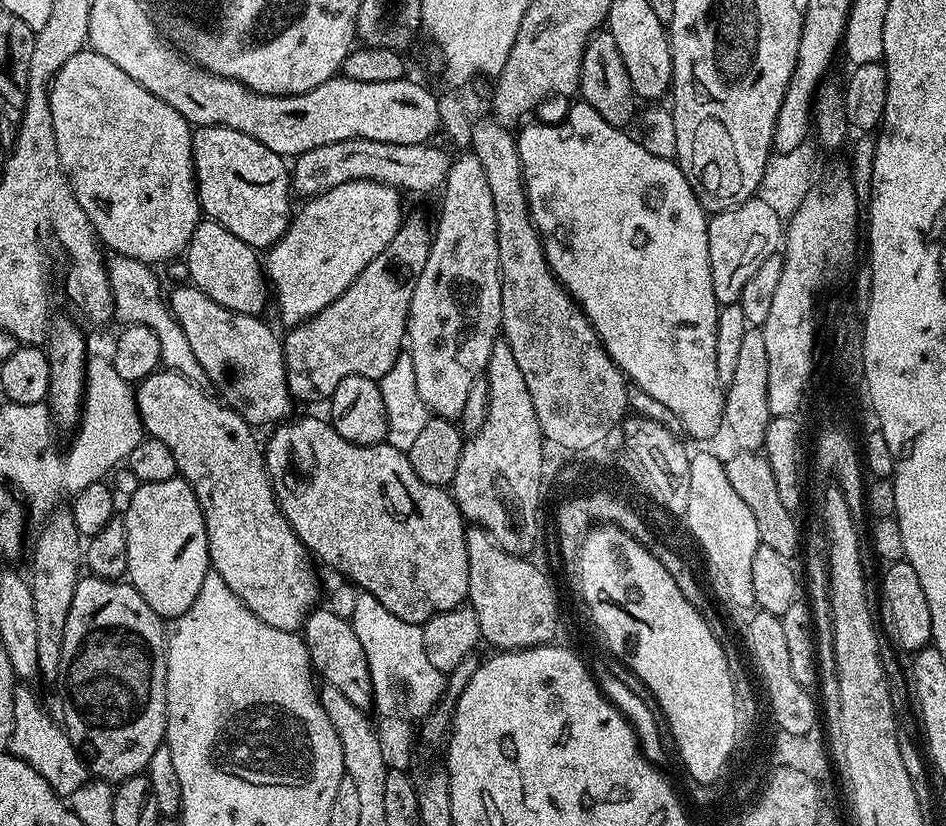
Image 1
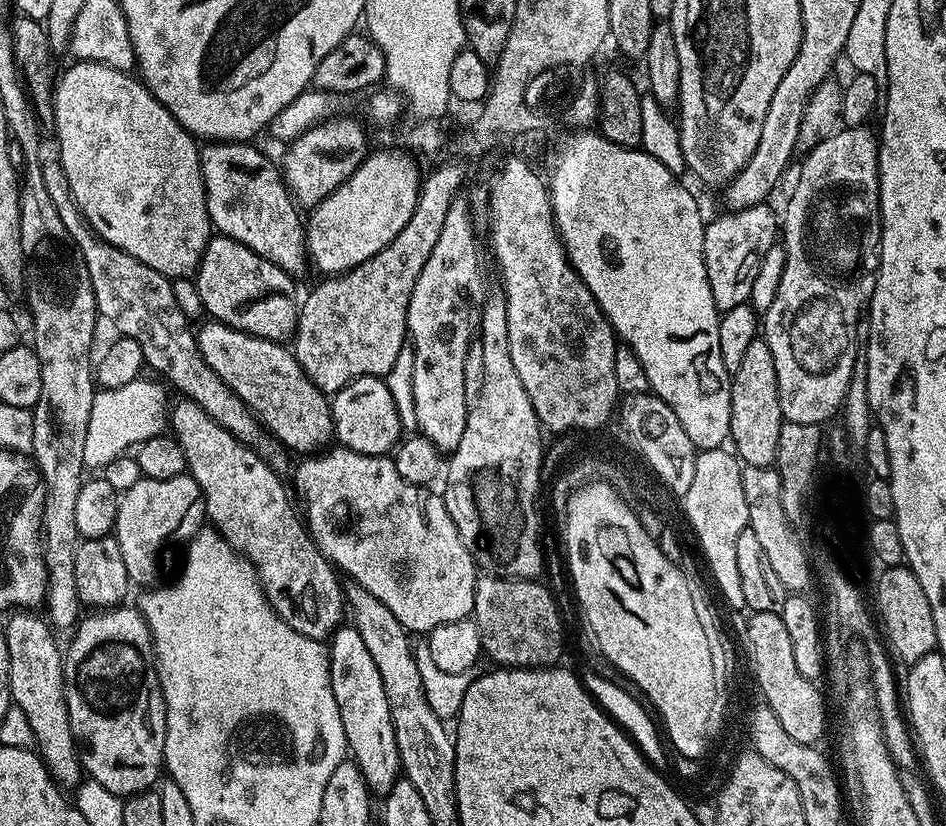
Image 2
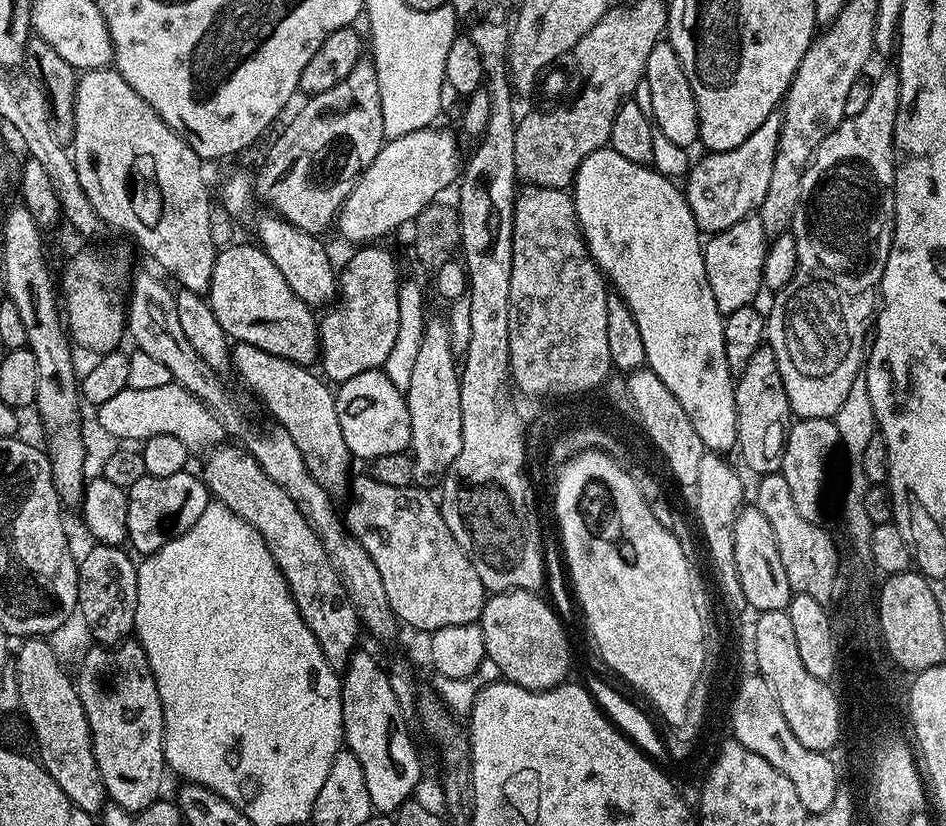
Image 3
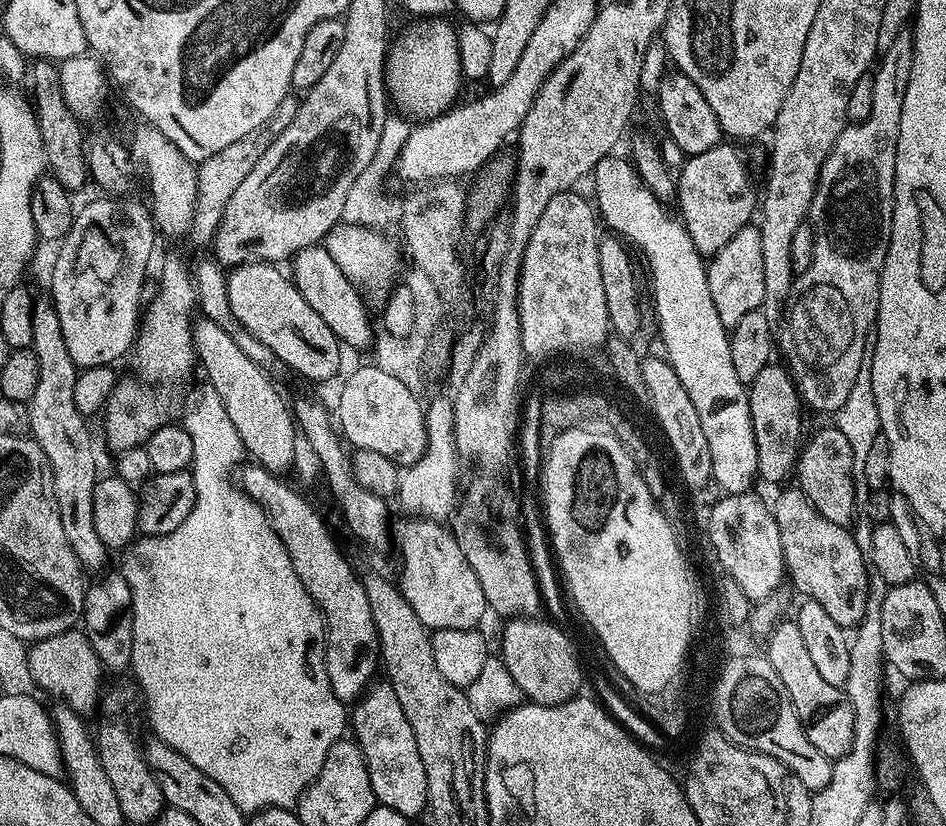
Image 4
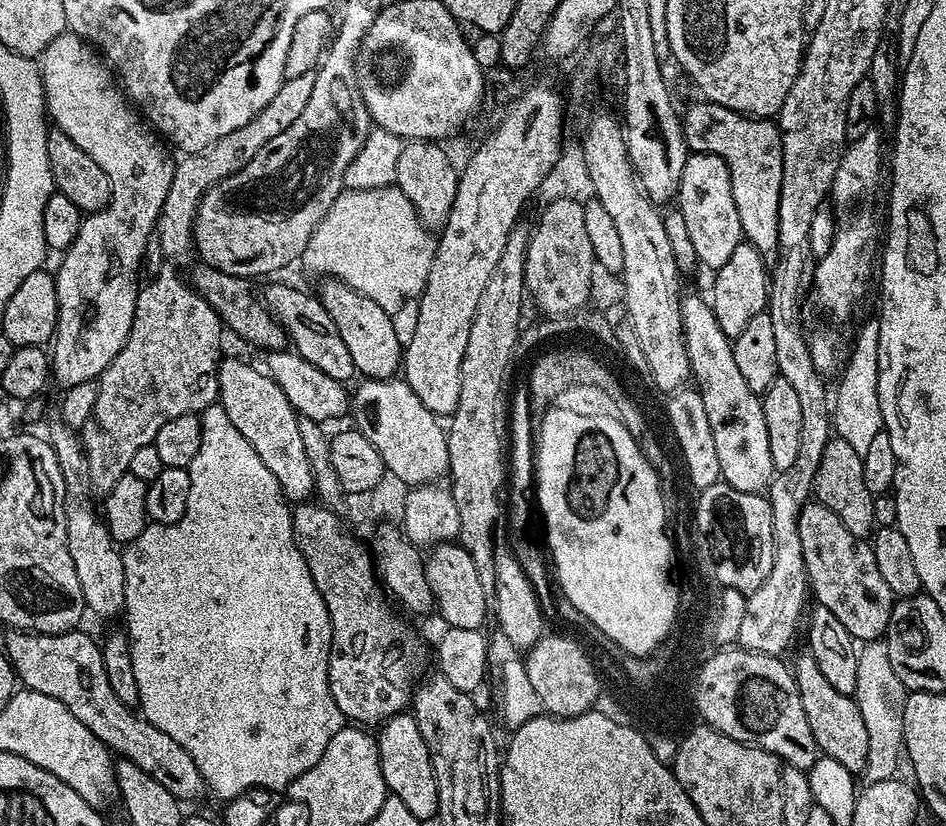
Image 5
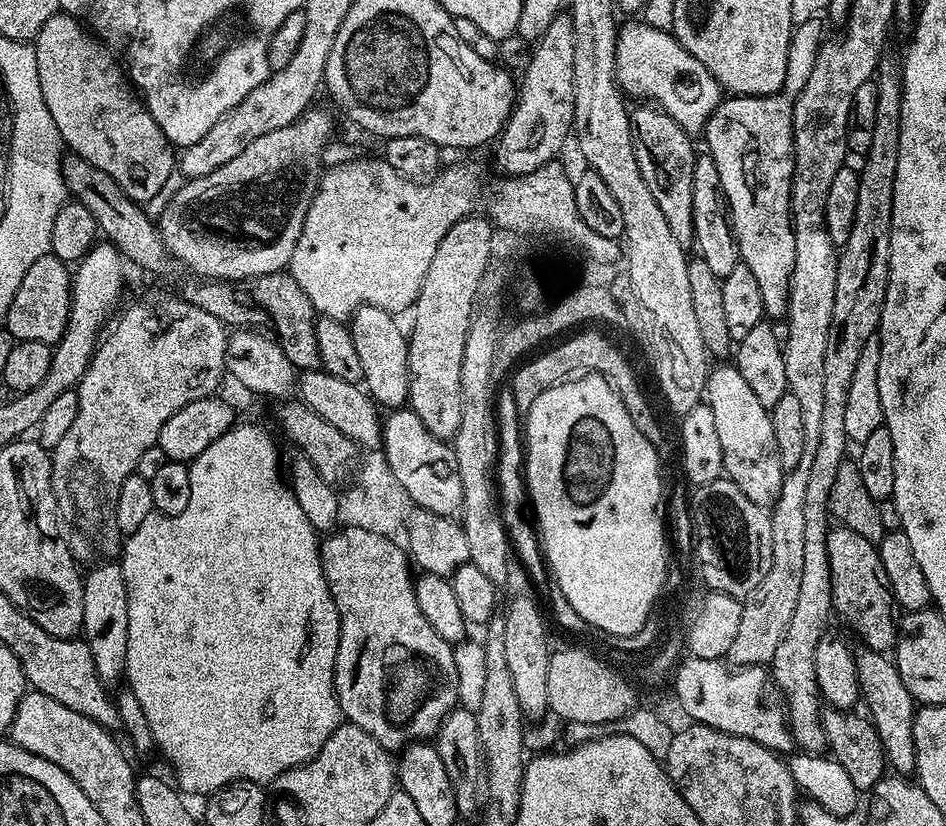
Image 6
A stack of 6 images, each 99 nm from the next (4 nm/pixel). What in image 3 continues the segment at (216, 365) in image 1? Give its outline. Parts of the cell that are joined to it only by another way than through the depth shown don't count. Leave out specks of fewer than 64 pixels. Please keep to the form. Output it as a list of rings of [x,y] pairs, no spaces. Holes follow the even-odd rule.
[[[237,343],[231,349],[230,364],[240,371],[249,390],[268,407],[269,414],[276,419],[273,421],[294,438],[302,458],[306,458],[306,470],[314,474],[314,482],[333,498],[339,498],[343,492],[345,495],[350,488],[348,467],[354,463],[354,457],[346,446],[346,438],[342,438],[342,426],[338,426],[333,389],[328,389],[329,385],[319,375],[316,377],[311,367],[266,354],[266,350],[258,350],[258,346]]]

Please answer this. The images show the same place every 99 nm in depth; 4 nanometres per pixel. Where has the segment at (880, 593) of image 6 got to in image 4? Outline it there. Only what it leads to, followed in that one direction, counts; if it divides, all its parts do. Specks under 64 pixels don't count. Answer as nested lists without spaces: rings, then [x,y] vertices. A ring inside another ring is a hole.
[[[798,486],[779,489],[776,504],[771,505],[772,516],[778,522],[782,538],[782,554],[787,579],[801,593],[801,597],[818,602],[834,622],[845,630],[855,629],[866,611],[870,568],[866,554],[861,551],[848,528],[822,518]]]

